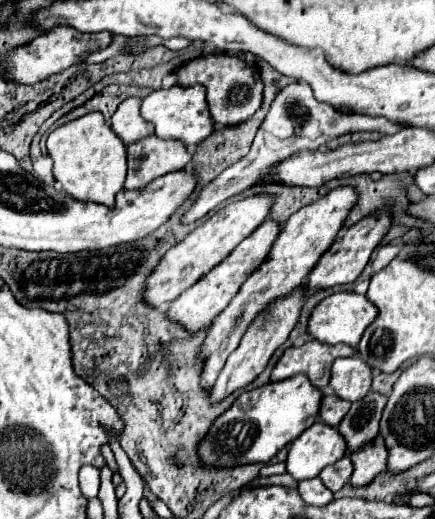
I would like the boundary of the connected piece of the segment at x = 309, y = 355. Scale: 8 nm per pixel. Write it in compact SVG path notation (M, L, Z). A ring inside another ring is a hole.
M318 340L306 342L300 348L288 348L272 370L270 380L284 380L298 372L306 374L316 388L326 388L330 382L332 362L340 356L352 356L352 346L328 346Z

